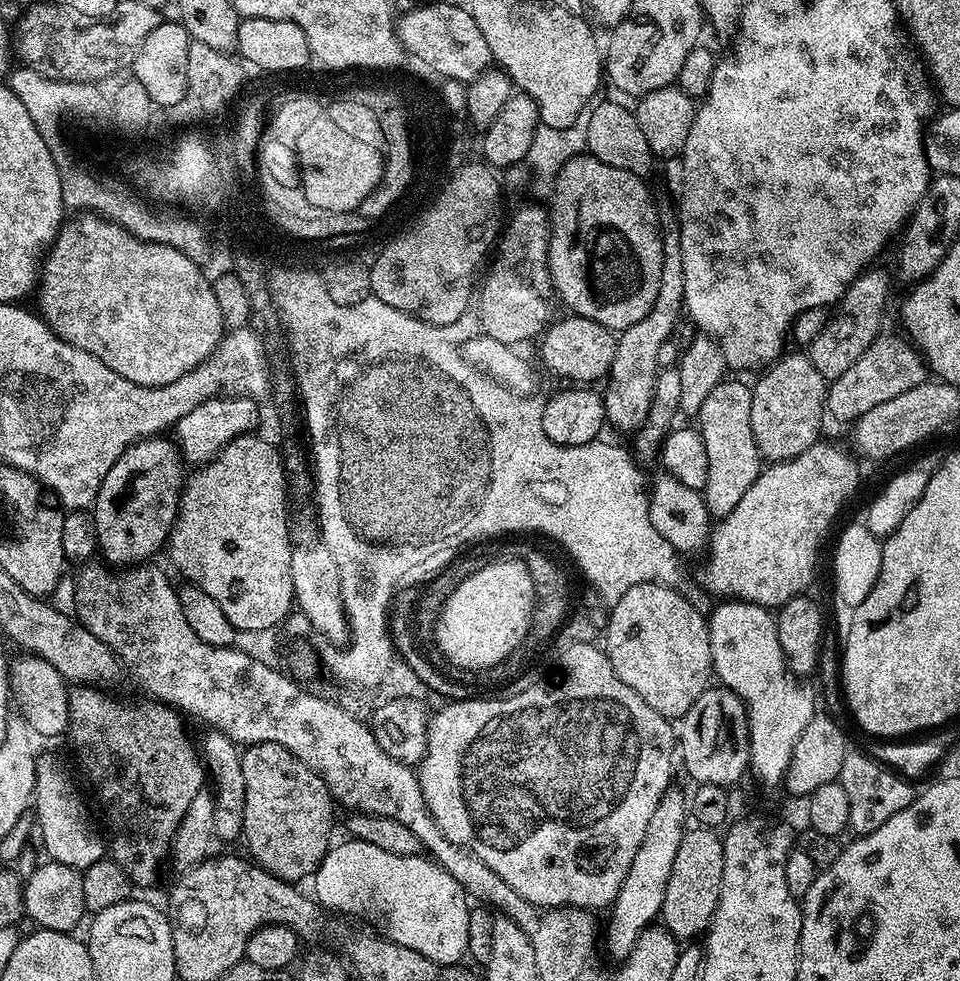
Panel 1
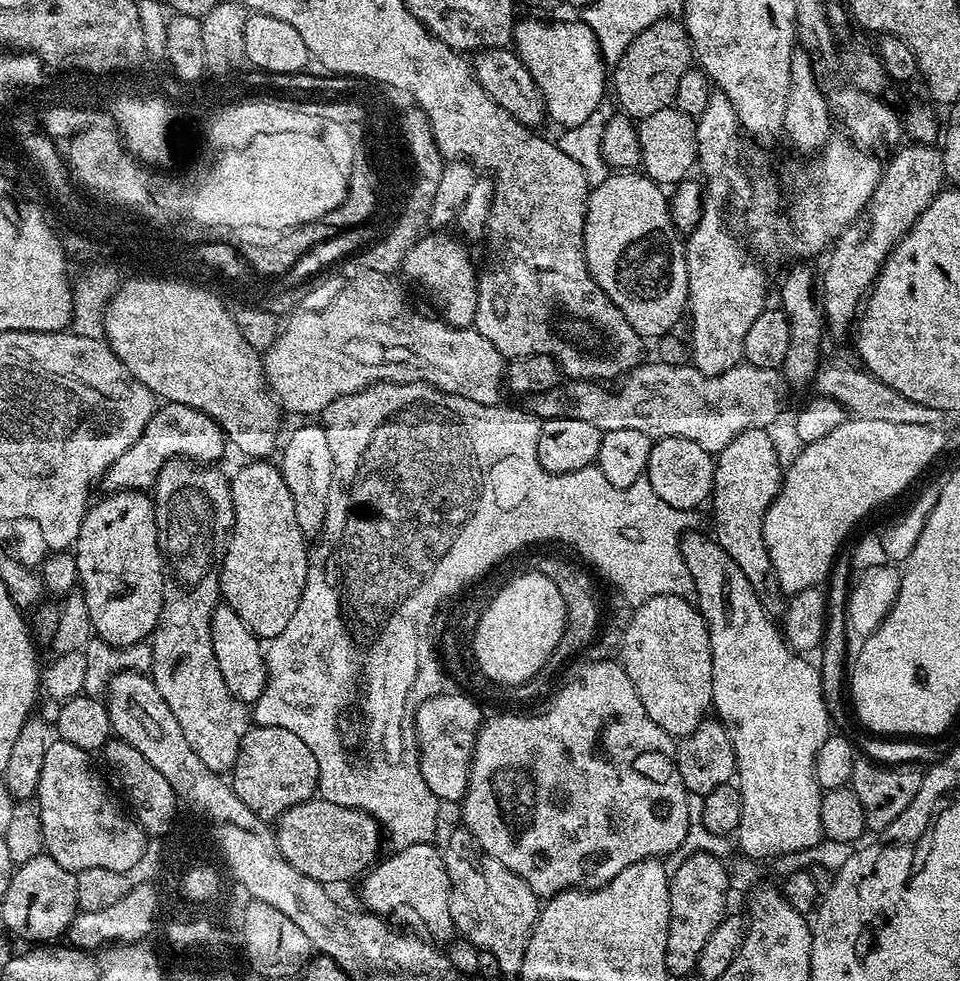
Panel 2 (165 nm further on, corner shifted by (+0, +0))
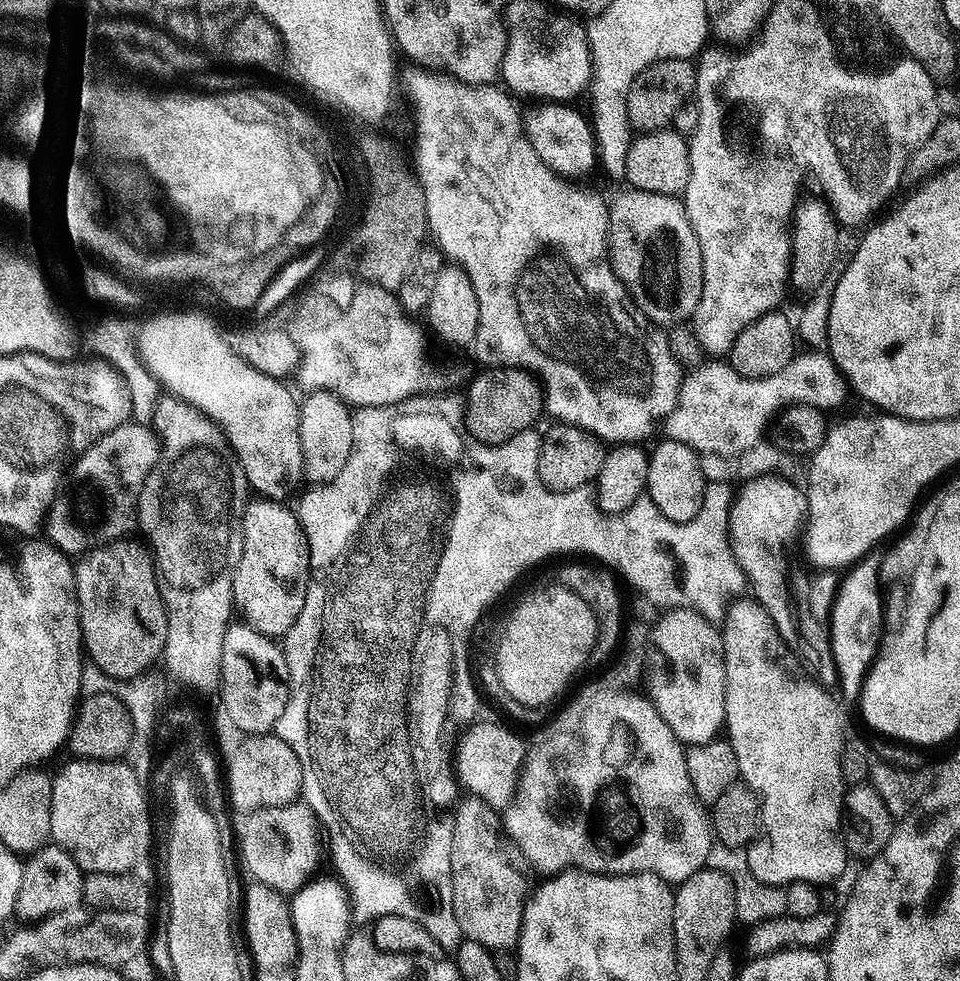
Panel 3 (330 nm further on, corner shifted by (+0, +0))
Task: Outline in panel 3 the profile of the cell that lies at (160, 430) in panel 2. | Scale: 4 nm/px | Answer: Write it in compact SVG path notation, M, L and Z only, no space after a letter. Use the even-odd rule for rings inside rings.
M125 422L104 436L98 437L89 448L85 448L71 461L72 473L69 476L67 473L66 487L62 495L57 494L53 497L52 504L48 507L46 519L42 524L43 531L45 533L48 531L46 533L48 543L53 544L58 551L69 558L79 558L95 548L131 537L132 531L135 533L138 528L136 510L140 506L140 491L159 457L160 439L147 424Z

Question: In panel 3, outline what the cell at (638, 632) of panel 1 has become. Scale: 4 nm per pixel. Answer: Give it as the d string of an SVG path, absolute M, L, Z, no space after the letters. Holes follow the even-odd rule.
M670 608L663 614L665 616L662 617L660 621L655 621L654 627L656 626L656 629L654 629L653 632L651 629L650 640L652 636L653 642L656 643L657 650L664 655L664 660L668 663L668 668L672 673L670 673L661 684L653 686L652 693L650 693L650 699L652 703L655 704L658 714L662 714L666 726L670 726L670 730L674 730L674 734L679 738L681 744L685 746L705 744L706 742L717 739L724 728L724 715L726 714L726 662L724 661L724 638L721 629L717 627L713 621L706 619L702 614L698 614L689 608Z

